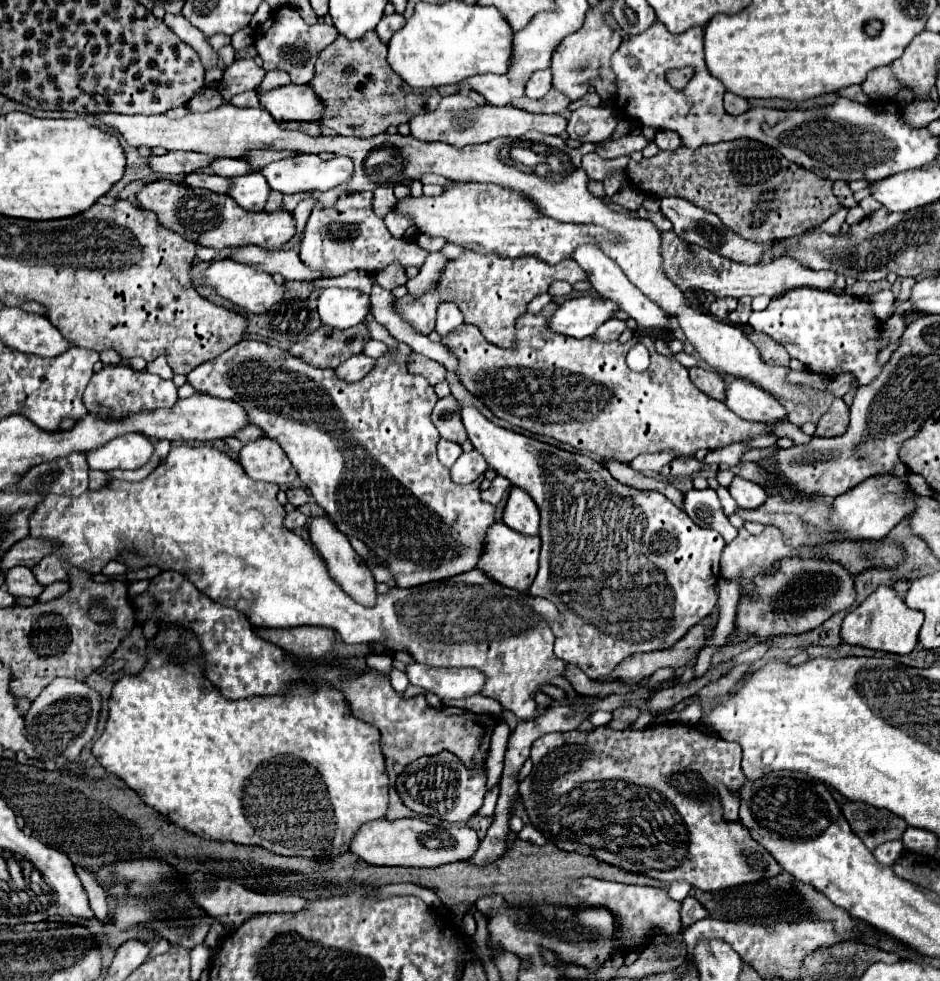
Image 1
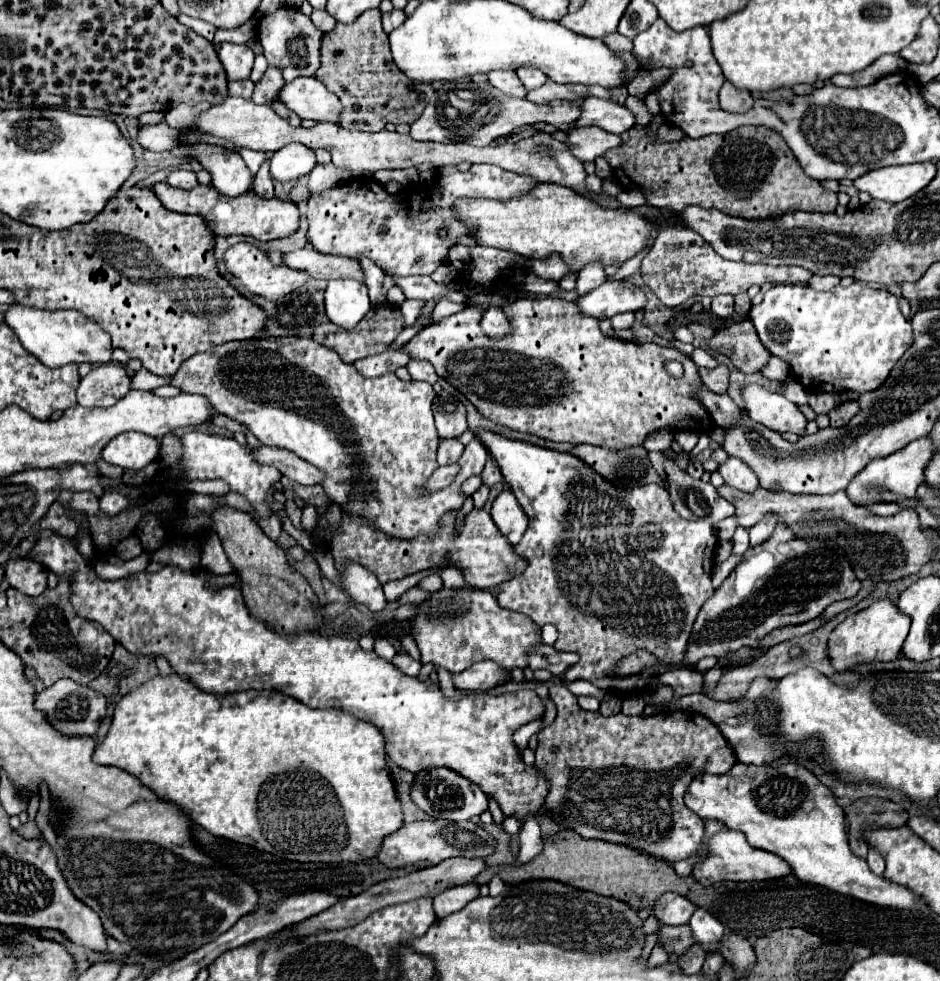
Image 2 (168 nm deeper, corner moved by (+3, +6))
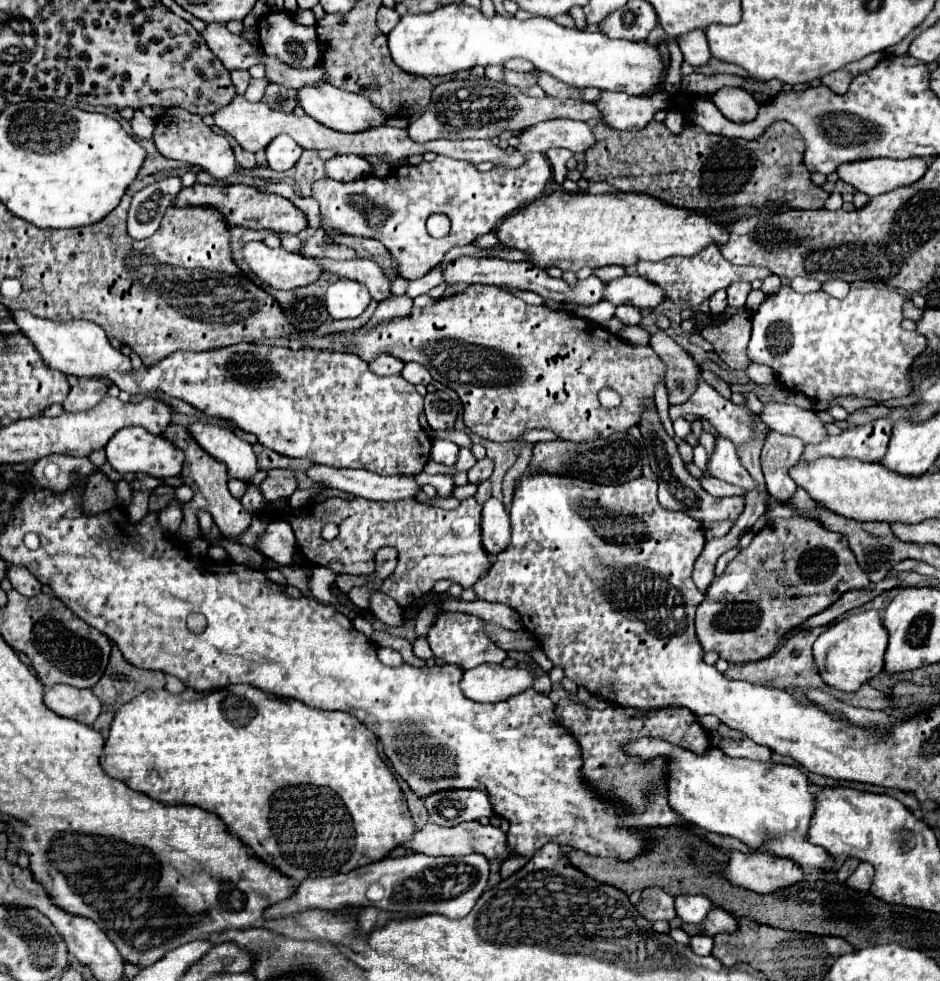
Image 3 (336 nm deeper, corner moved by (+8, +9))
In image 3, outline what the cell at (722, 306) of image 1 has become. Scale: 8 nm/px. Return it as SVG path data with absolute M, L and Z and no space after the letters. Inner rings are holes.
M722 289L722 291L718 291L718 293L714 293L712 297L710 297L710 311L714 313L714 315L718 315L718 313L722 313L726 309L726 291Z

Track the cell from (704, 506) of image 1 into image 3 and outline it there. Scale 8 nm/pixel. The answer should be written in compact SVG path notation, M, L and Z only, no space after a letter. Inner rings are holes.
M646 401L644 417L642 417L642 421L640 421L638 427L640 427L642 437L644 437L644 445L646 445L646 451L648 451L648 457L650 457L650 467L652 467L652 471L658 477L658 501L660 501L660 505L664 509L688 513L690 517L698 519L700 523L712 523L712 521L724 521L724 519L736 521L736 517L744 509L744 497L722 497L722 499L714 499L712 495L708 495L700 487L700 483L696 479L690 477L690 473L686 471L684 461L682 461L682 457L678 453L676 441L666 435L664 427L662 427L662 423L658 419L654 401Z

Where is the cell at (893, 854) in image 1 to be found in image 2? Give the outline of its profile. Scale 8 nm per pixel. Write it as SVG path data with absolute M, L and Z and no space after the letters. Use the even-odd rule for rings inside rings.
M869 848L867 864L869 864L871 872L873 872L873 874L877 874L877 876L881 876L881 874L883 874L883 870L885 870L885 860L883 860L883 856L879 856L879 852L877 852L875 848Z

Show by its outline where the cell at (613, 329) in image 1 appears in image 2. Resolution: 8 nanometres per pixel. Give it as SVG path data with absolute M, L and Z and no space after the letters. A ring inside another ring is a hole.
M623 312L611 318L611 324L615 330L623 330L623 328L631 328L635 322L635 314L633 312Z

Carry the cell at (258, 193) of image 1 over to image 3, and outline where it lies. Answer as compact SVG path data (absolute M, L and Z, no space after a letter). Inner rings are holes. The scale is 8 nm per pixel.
M170 107L170 109L166 109L164 115L158 117L156 123L158 125L156 125L156 133L154 133L154 143L164 157L196 165L196 167L204 169L216 181L226 181L230 175L236 173L238 163L236 163L236 157L234 157L234 151L232 151L228 139L222 135L216 135L208 125L204 125L200 115L188 113L180 107Z

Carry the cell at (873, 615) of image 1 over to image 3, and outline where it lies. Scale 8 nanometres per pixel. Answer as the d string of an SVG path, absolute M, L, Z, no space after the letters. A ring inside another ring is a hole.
M864 611L850 615L836 623L832 623L814 645L816 665L820 675L830 687L840 691L856 691L862 683L876 677L884 669L884 653L888 645L888 631L884 629L882 617L878 611Z

